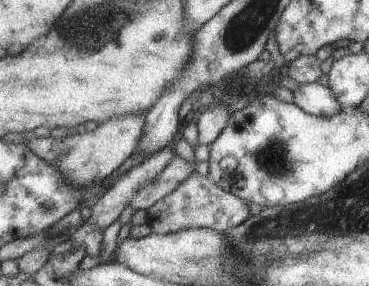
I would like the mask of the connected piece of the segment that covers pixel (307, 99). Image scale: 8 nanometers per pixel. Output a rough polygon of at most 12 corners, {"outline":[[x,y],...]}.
{"outline":[[303,84],[293,93],[296,106],[331,117],[343,108],[330,88]]}

